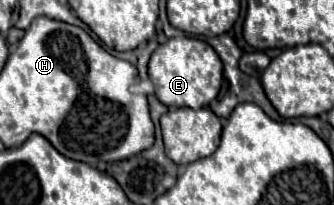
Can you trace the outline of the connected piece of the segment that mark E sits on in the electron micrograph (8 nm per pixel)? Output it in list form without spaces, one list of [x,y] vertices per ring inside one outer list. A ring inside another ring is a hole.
[[[181,36],[169,38],[165,44],[157,46],[149,60],[149,76],[155,84],[155,96],[165,106],[189,106],[201,108],[219,94],[223,82],[223,64],[217,52],[203,40]]]

